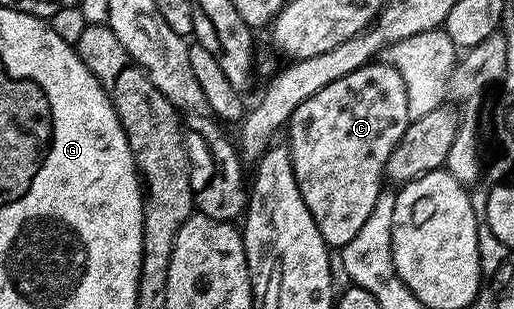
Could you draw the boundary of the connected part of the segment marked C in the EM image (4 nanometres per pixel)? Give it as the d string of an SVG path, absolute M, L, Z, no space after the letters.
M373 61L367 67L359 67L354 73L346 73L346 77L326 85L326 89L318 89L314 97L302 101L302 105L294 109L286 124L286 146L292 152L292 164L302 201L306 201L306 209L310 209L310 217L314 217L314 225L318 225L318 233L322 233L329 248L345 247L350 237L362 229L366 217L370 217L370 209L374 209L386 179L386 161L390 153L394 153L394 145L402 141L402 133L406 133L409 122L406 85L402 85L398 69L383 61Z

